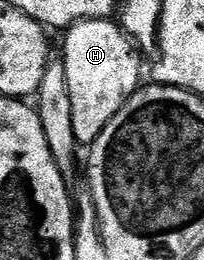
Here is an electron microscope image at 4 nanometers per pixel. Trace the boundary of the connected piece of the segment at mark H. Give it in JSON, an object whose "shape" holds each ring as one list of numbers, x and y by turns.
{"shape":[[114,19,78,20,66,29,61,59,69,82,69,99,73,105,73,134,76,145,90,146,105,126,125,106,129,97,138,92,140,53,126,32]]}

